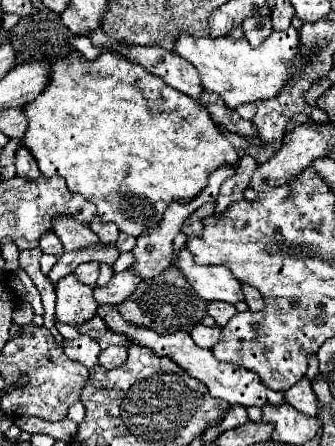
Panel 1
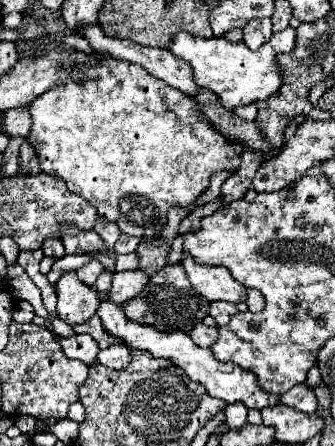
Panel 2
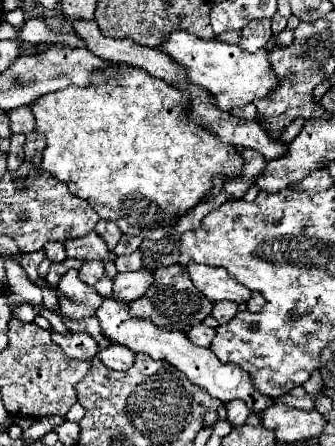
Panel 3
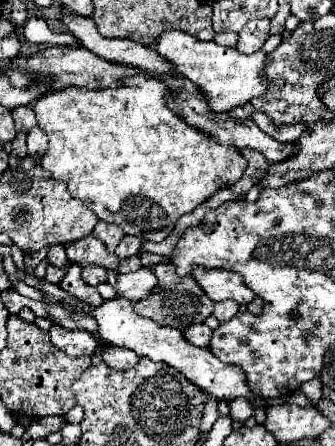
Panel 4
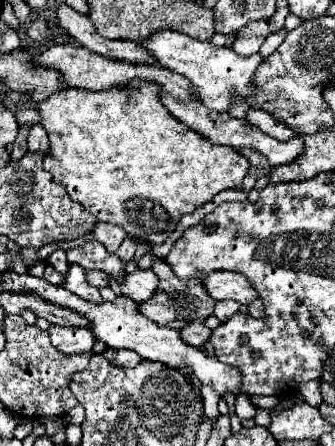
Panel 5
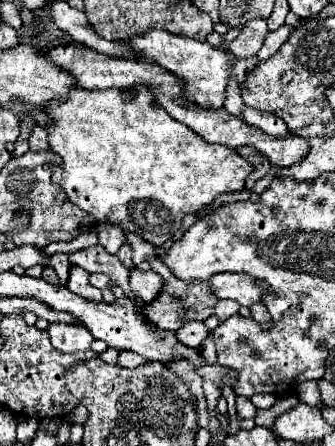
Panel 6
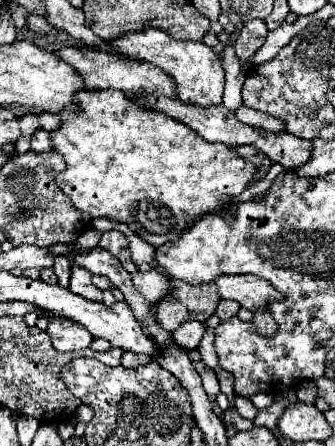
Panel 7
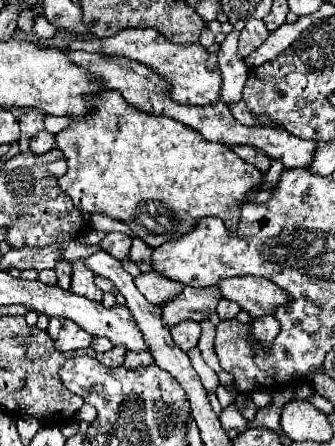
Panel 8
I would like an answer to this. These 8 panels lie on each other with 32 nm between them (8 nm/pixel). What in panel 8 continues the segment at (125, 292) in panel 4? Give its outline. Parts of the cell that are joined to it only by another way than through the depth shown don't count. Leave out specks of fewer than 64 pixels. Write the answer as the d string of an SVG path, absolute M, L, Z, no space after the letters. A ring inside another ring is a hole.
M154 270L138 274L134 278L134 284L144 294L144 298L152 304L164 304L166 300L172 300L182 288L182 284L172 282L160 274L156 274Z

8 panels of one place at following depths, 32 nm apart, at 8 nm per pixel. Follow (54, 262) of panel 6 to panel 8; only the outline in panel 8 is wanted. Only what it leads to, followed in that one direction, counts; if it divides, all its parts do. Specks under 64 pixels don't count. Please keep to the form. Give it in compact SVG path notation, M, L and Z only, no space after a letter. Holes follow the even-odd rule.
M58 260L56 268L54 268L56 276L58 276L58 286L68 290L70 288L70 274L72 274L72 264L68 260Z

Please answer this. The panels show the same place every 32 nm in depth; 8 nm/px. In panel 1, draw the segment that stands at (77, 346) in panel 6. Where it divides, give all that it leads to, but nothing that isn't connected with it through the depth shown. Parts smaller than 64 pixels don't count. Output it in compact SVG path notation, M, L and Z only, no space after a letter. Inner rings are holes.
M80 336L76 340L64 340L64 352L70 360L86 366L88 370L98 364L100 346L90 336Z

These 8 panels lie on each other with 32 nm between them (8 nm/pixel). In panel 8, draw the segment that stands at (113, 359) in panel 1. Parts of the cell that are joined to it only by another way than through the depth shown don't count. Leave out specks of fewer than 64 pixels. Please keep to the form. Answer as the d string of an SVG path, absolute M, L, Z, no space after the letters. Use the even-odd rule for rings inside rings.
M126 352L124 356L124 366L126 368L138 368L138 366L148 366L152 364L154 358L150 352Z

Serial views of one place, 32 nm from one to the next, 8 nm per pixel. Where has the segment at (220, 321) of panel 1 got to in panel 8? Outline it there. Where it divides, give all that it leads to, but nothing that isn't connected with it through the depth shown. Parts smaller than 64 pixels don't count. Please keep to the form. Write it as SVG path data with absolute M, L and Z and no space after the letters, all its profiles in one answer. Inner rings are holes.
M222 298L220 304L218 304L218 308L216 308L216 314L220 316L220 320L236 318L238 312L240 312L240 306L236 302L232 302L232 300L226 300L226 298Z

